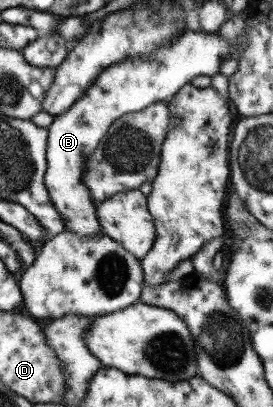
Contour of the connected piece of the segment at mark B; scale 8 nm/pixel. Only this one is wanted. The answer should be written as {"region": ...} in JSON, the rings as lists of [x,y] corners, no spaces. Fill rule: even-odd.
{"region":[[[185,30],[181,35],[173,37],[173,41],[165,41],[147,57],[135,55],[105,68],[80,100],[63,114],[54,117],[48,126],[48,169],[44,174],[44,183],[53,205],[65,221],[66,229],[81,236],[102,232],[97,220],[96,201],[85,186],[84,174],[85,161],[99,145],[109,127],[123,115],[139,112],[151,104],[171,99],[195,76],[213,77],[219,74],[221,62],[233,58],[233,47],[218,32]]]}

